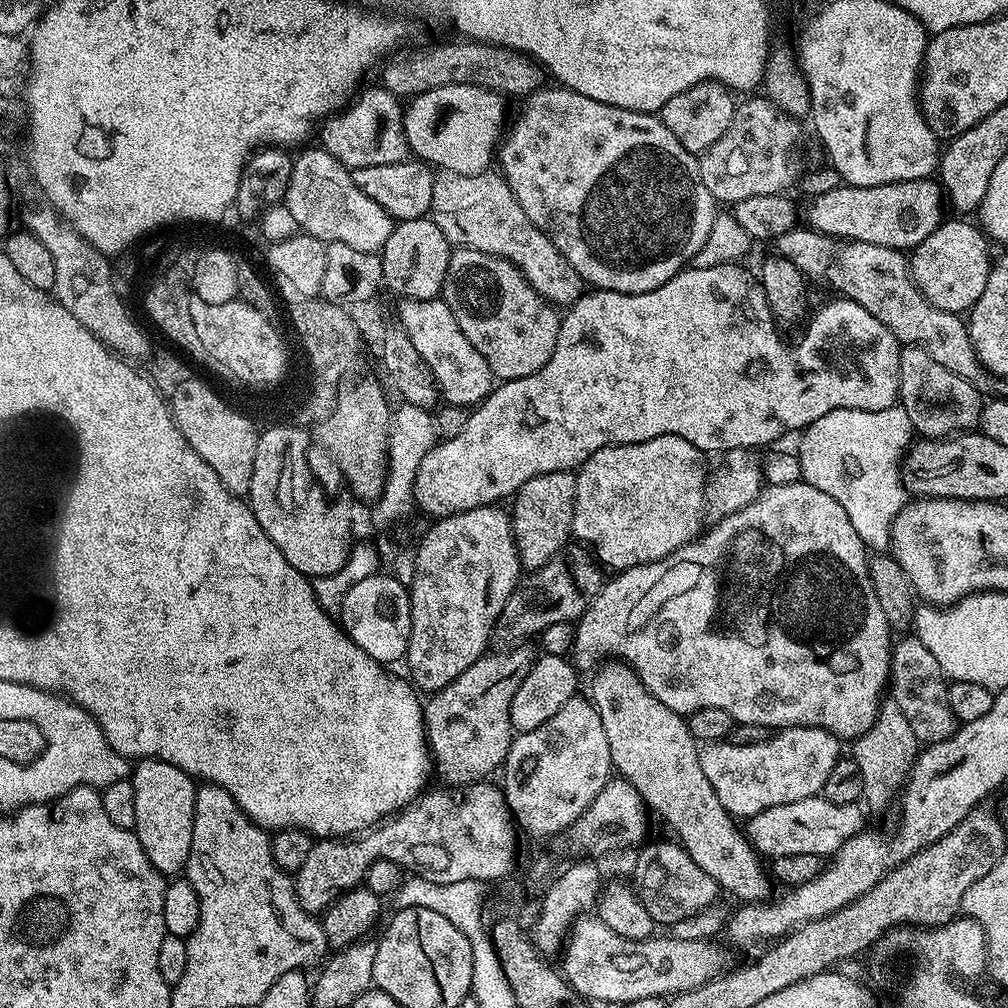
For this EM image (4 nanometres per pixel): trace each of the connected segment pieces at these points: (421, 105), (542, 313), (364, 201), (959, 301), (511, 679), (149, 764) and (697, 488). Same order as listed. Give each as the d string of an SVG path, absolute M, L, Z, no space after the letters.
M451 84L411 97L404 108L404 133L409 153L436 170L459 176L489 171L506 132L505 97L473 84Z
M457 247L448 263L442 299L450 306L462 334L470 338L470 346L486 358L497 381L526 378L550 362L558 342L561 313L540 297L509 261Z
M323 146L316 148L305 147L301 156L297 155L292 162L292 173L290 174L290 186L286 190L283 203L294 214L294 222L297 229L302 232L309 232L314 238L325 241L328 244L334 242L346 242L346 246L351 246L354 250L366 250L379 254L386 246L386 238L390 238L394 221L374 198L362 194L350 174L350 170L334 154L330 154Z
M968 218L945 219L924 239L917 248L911 249L910 267L912 281L918 290L938 310L957 314L967 313L982 297L987 278L994 265L993 257L988 257L987 235Z
M525 642L507 650L496 650L500 652L489 651L480 656L474 666L458 674L454 682L427 697L423 705L424 735L428 737L428 751L434 761L435 775L440 775L445 785L467 786L487 781L491 777L488 775L503 765L514 735L510 722L510 702L514 698L514 690L522 686L522 678L530 674L530 666L536 660L537 653L532 652L532 646Z
M144 758L131 769L134 786L134 829L146 858L166 878L176 878L187 869L190 838L194 838L194 806L197 781L165 760Z
M659 436L637 444L611 444L598 450L575 473L572 536L580 539L577 541L587 546L605 569L613 568L611 571L616 574L666 558L701 535L700 523L704 520L704 512L706 516L704 460L705 453L690 446L690 442L681 436Z

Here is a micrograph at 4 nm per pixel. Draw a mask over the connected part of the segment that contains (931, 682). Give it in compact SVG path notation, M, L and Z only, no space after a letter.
M904 634L901 640L897 639L892 645L892 670L890 673L890 700L902 710L906 722L910 722L910 730L914 730L917 741L921 745L937 744L956 733L958 721L954 710L950 710L948 697L949 681L946 679L942 666L938 666L938 658L926 650L926 646L914 634Z

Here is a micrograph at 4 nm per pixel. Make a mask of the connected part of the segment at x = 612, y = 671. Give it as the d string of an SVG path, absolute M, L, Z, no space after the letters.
M623 662L601 663L592 678L590 699L606 729L613 769L638 790L655 815L657 812L672 827L680 847L714 878L717 889L725 888L730 895L737 896L737 901L746 904L767 901L773 895L773 881L765 865L764 868L760 865L760 853L752 847L747 835L736 829L737 821L718 802L714 786L702 774L700 748L690 734L687 719L658 702Z

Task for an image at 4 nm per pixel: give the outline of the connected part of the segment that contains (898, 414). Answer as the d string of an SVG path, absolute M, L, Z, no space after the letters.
M899 406L886 410L830 410L830 414L803 429L800 438L798 457L803 483L830 494L842 506L864 545L872 544L872 528L891 529L892 519L906 503L902 461L914 440L910 414Z

